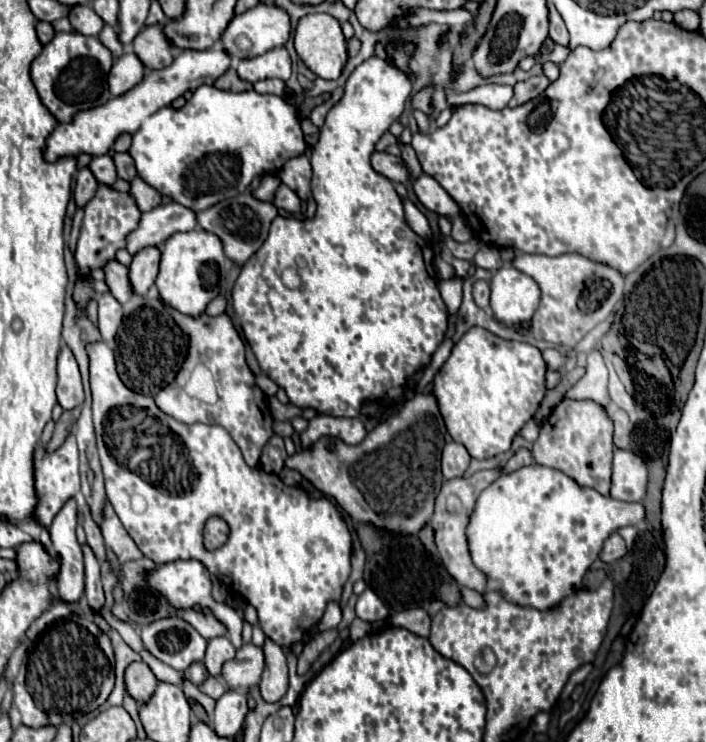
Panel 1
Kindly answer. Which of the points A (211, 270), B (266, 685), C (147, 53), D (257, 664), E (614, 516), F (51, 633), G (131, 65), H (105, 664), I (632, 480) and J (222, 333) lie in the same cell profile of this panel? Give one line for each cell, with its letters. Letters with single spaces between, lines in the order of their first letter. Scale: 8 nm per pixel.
A
B
C
D
E
F H
G
I
J

